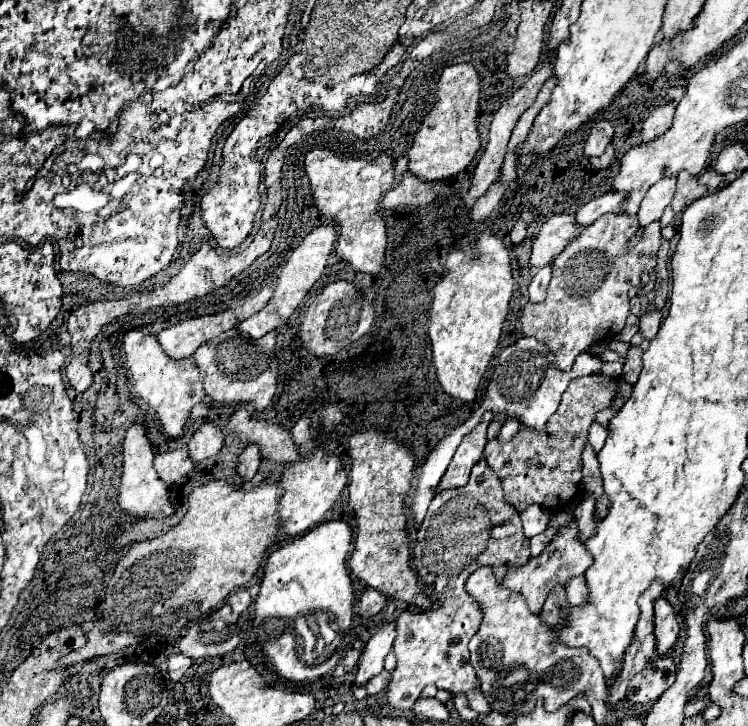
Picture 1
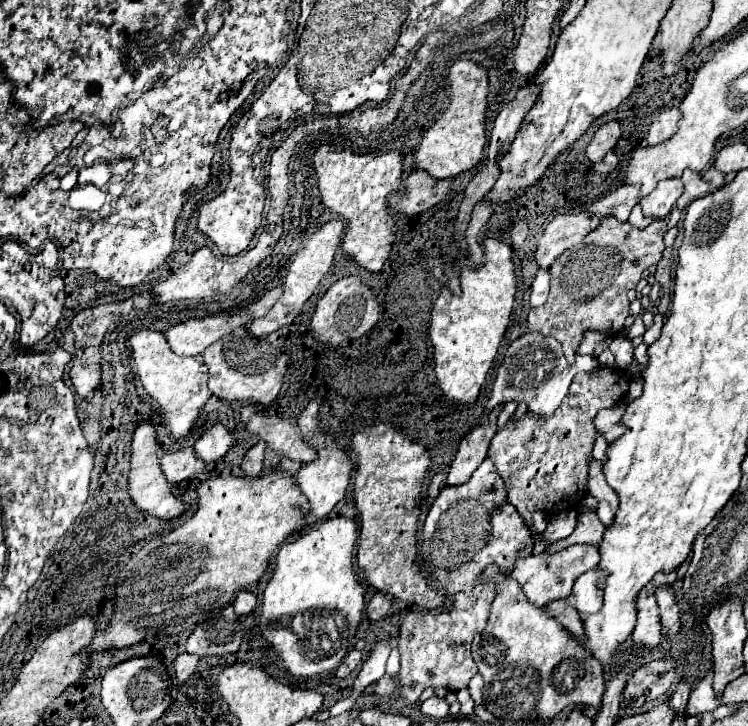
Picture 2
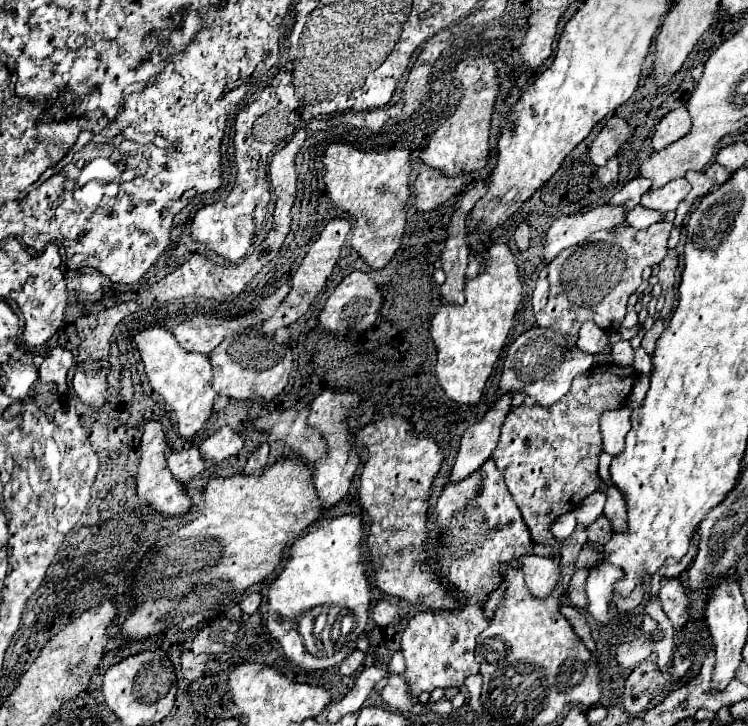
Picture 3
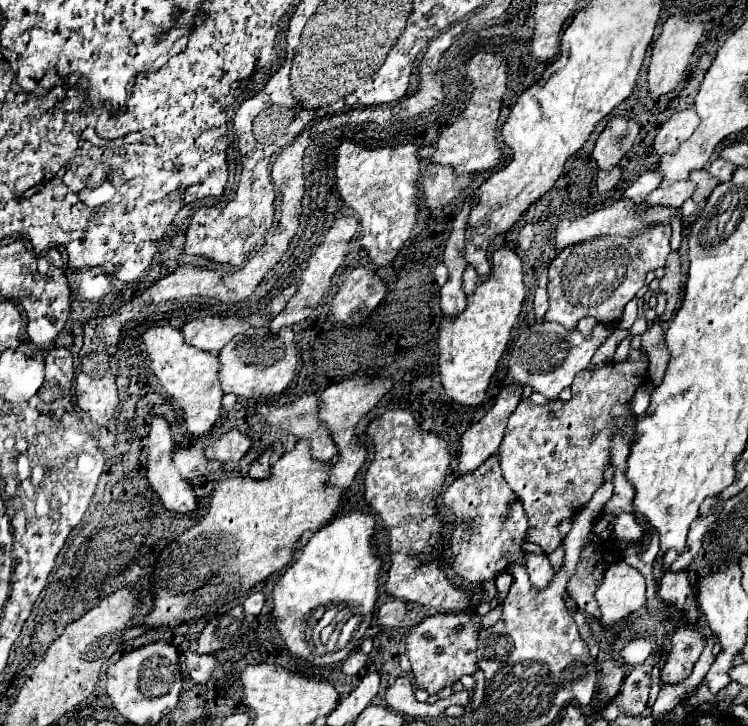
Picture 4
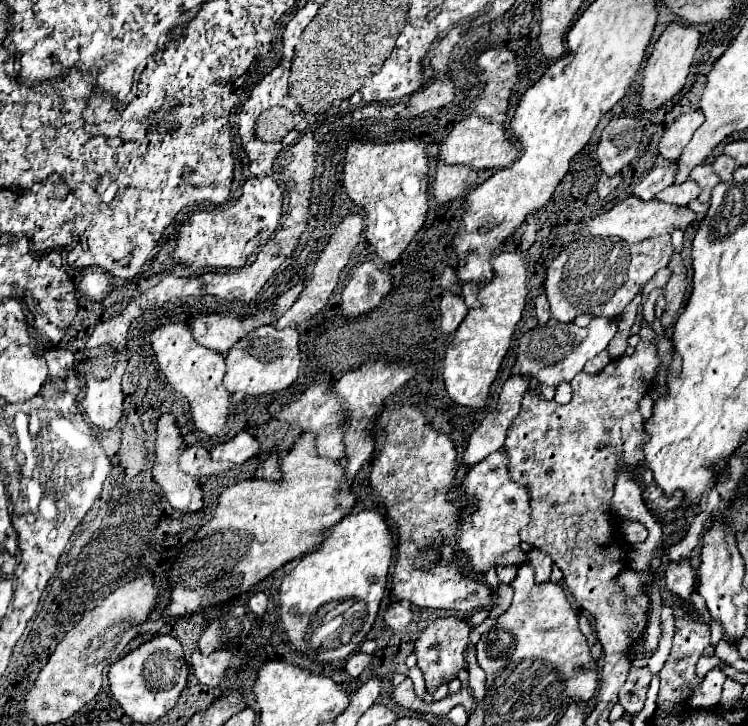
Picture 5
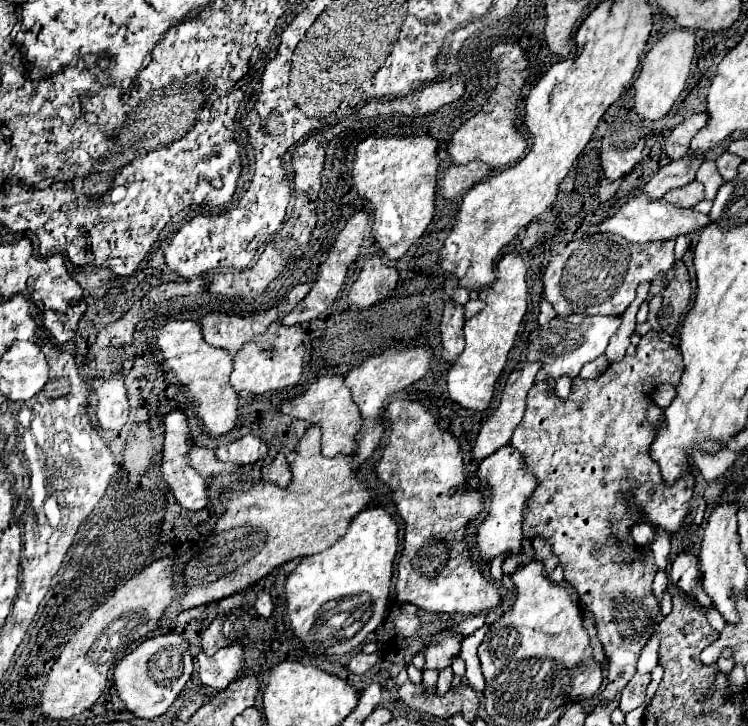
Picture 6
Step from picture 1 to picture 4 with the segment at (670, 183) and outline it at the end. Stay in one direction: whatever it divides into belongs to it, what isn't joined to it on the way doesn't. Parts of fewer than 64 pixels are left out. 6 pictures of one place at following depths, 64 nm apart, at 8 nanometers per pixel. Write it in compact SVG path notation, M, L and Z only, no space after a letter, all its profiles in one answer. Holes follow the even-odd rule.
M680 180L680 182L674 182L666 188L658 188L654 192L650 192L646 196L646 206L652 206L652 204L662 204L666 208L680 208L684 200L688 200L694 192L696 184L692 184L690 180Z

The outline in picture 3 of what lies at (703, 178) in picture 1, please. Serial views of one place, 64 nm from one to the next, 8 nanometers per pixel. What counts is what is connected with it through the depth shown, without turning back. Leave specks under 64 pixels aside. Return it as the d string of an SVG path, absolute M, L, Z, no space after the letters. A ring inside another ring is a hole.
M710 164L710 166L704 170L704 174L706 174L710 180L714 180L718 186L724 184L724 182L730 178L730 174L728 174L720 164Z

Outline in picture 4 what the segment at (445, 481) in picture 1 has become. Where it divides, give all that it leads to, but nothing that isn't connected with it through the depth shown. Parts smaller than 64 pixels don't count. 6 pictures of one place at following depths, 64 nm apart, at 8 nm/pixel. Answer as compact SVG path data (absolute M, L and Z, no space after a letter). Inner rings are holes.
M520 386L504 388L498 394L496 404L488 410L488 414L462 434L458 474L468 474L470 470L476 470L482 462L486 462L492 454L496 454L502 442L506 420L518 406L520 394L522 394Z

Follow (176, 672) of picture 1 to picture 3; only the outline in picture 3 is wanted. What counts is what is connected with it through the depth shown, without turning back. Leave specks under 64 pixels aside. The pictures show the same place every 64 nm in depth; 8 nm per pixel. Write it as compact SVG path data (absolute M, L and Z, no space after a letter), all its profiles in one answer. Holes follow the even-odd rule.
M190 650L182 652L182 676L184 676L184 680L192 682L192 680L200 678L202 670L204 670L204 664L206 664L206 658L208 656L204 656L204 654L194 656Z

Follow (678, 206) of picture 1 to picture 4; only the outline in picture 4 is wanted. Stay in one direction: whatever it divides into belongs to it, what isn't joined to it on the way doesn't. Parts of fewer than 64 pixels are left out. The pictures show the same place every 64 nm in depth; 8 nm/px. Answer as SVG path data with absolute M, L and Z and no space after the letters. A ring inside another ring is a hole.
M696 170L696 172L692 172L690 174L690 180L696 184L696 192L692 194L692 200L696 202L696 204L702 204L708 196L710 196L710 192L720 184L714 176L710 176L706 170Z

